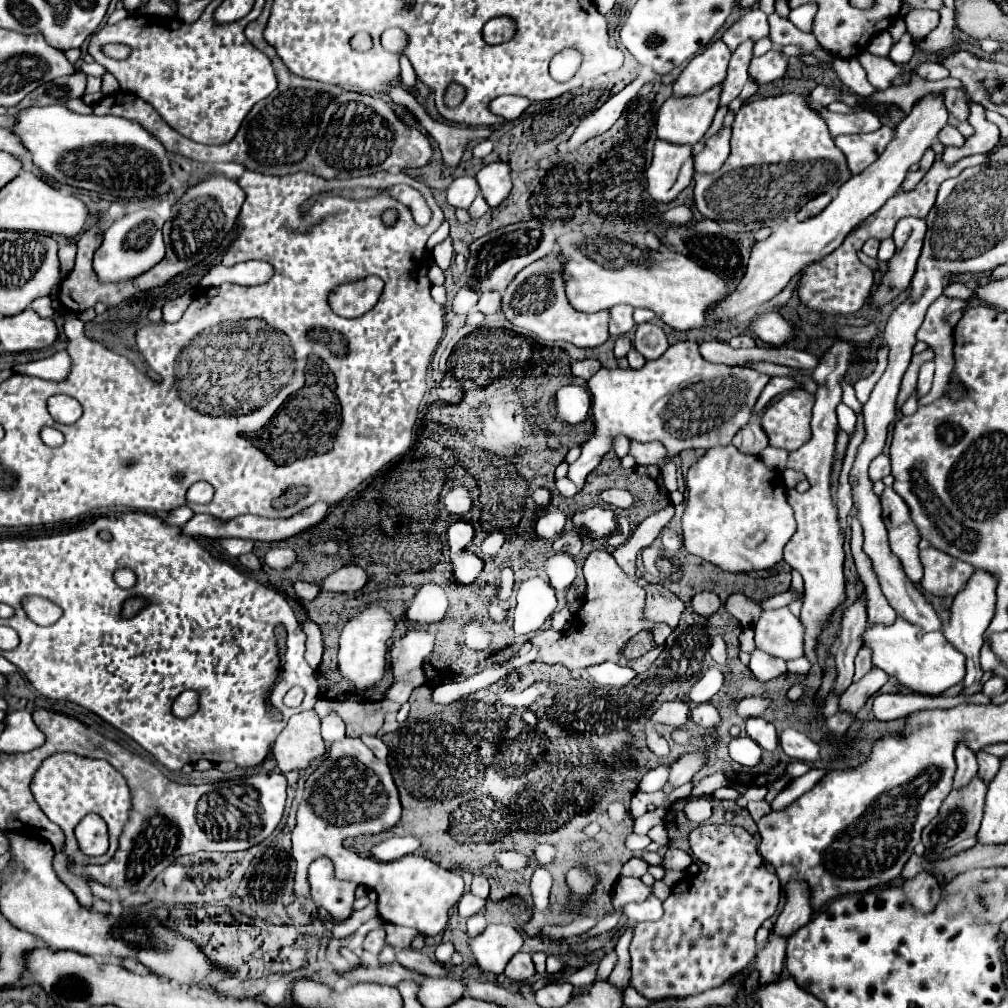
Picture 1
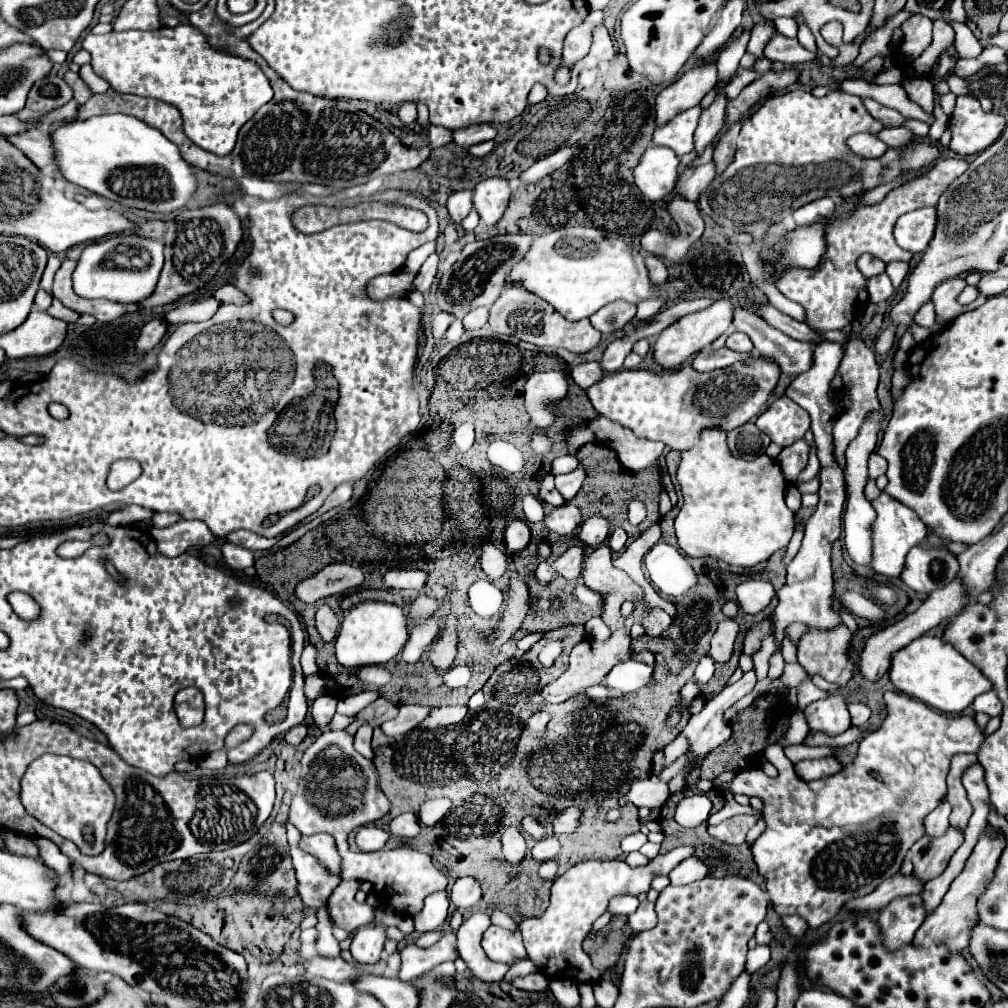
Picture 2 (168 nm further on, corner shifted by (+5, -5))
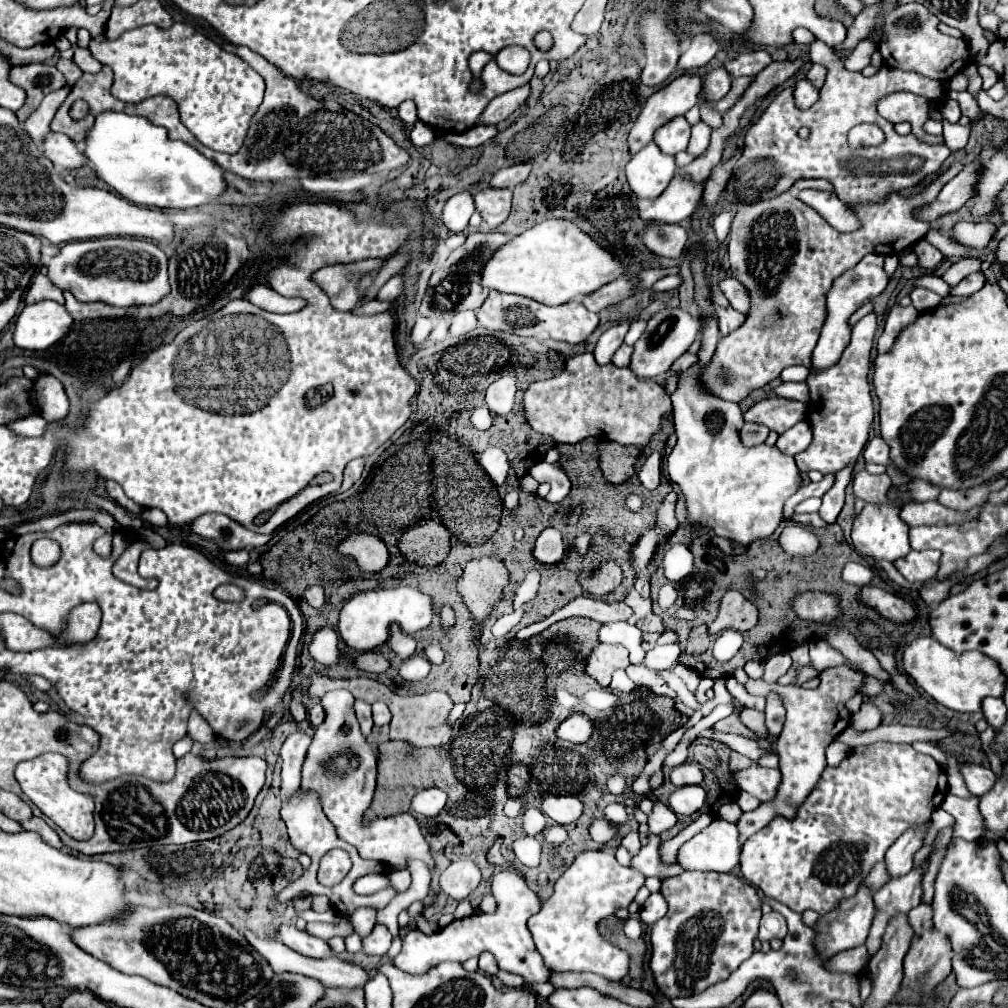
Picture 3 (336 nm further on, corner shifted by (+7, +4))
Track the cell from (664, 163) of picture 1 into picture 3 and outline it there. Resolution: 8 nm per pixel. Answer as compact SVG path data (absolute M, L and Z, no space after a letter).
M655 141L645 145L625 167L631 191L641 199L659 197L675 175L675 157L665 155Z

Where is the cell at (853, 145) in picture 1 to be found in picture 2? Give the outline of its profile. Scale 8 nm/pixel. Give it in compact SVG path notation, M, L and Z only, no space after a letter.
M855 134L847 140L847 144L855 154L863 158L879 158L887 150L887 144L875 138L873 134Z

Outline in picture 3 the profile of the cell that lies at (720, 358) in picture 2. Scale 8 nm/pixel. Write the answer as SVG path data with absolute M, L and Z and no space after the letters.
M683 353L675 363L673 363L673 367L671 367L671 371L675 371L675 373L683 373L683 371L687 371L693 363L697 361L697 355L695 353Z

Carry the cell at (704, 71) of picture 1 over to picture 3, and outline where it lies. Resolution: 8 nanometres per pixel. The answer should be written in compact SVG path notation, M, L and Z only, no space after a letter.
M683 73L675 77L669 85L655 91L641 115L637 117L631 133L629 133L629 147L631 153L637 153L643 145L653 139L657 127L665 125L677 115L685 115L693 105L697 105L697 97L703 89L703 77L699 73Z

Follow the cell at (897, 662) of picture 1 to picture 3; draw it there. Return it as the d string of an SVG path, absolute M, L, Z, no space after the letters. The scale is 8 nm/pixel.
M917 637L907 647L903 647L903 671L911 677L911 681L927 695L931 695L937 703L947 709L959 713L975 713L981 709L981 699L987 695L1001 697L1005 677L995 661L979 651L955 653L935 641L933 637Z

